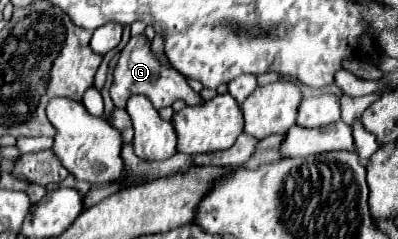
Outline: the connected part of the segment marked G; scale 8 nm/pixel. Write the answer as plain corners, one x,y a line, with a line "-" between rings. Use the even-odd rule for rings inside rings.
145,35
131,37
131,41
121,51
121,57
119,57
119,63
115,67
113,77
115,77
115,81
113,81
109,93
111,93
113,105
117,109
125,109
127,99
131,95
135,95
135,93
137,95
145,95
153,103
155,109
169,107
169,105
173,105
179,99
185,101
187,105
199,105
199,103
203,103
203,97
189,87
187,79
183,75
179,75
179,71
175,71
171,65
159,61
159,57
151,51
151,41

